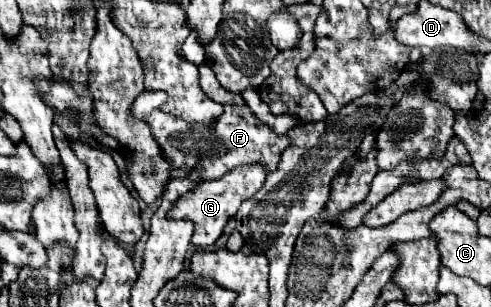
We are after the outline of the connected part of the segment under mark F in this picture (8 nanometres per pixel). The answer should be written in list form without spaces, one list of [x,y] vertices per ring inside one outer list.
[[[142,92],[134,100],[132,114],[152,126],[154,138],[158,140],[162,150],[166,150],[166,156],[170,158],[170,162],[174,162],[176,166],[182,166],[182,170],[178,170],[178,174],[174,174],[174,178],[178,178],[178,176],[182,178],[184,174],[190,174],[190,166],[194,166],[194,162],[198,162],[198,158],[206,158],[206,178],[202,178],[202,180],[220,178],[220,174],[226,174],[232,168],[238,168],[242,164],[252,164],[252,162],[260,162],[268,170],[274,170],[274,166],[278,166],[282,150],[290,144],[286,136],[272,134],[268,130],[268,126],[264,126],[252,114],[252,110],[248,106],[244,106],[244,108],[224,106],[224,114],[222,114],[222,118],[218,118],[216,130],[208,132],[198,126],[186,126],[186,122],[158,110],[158,106],[164,100],[166,100],[166,94],[162,94],[162,92]]]

